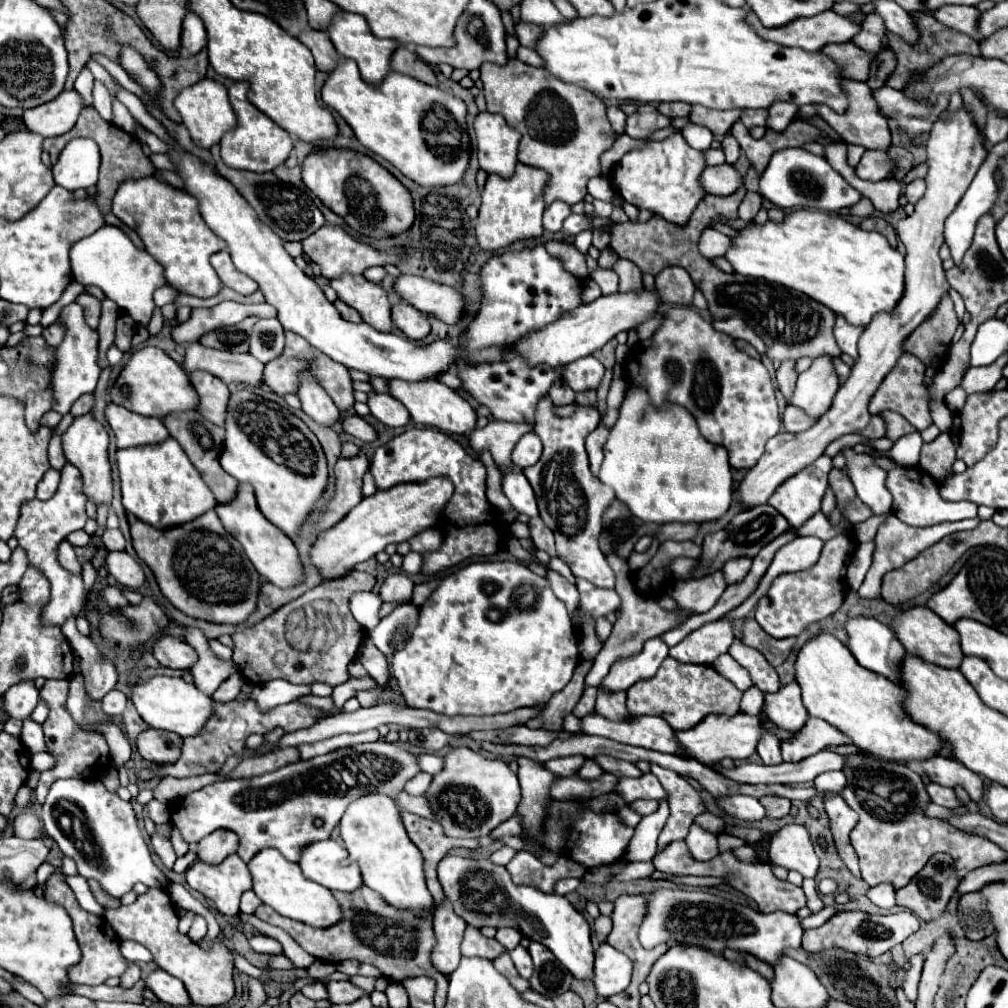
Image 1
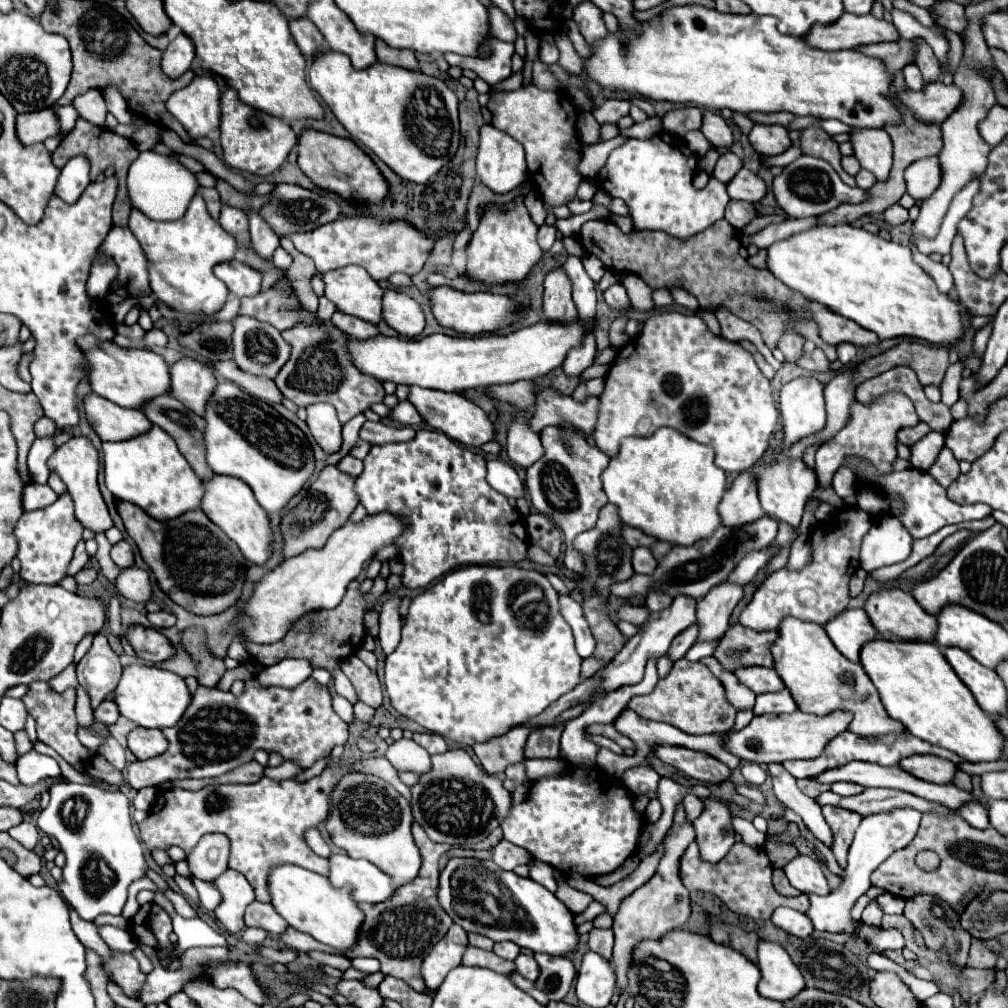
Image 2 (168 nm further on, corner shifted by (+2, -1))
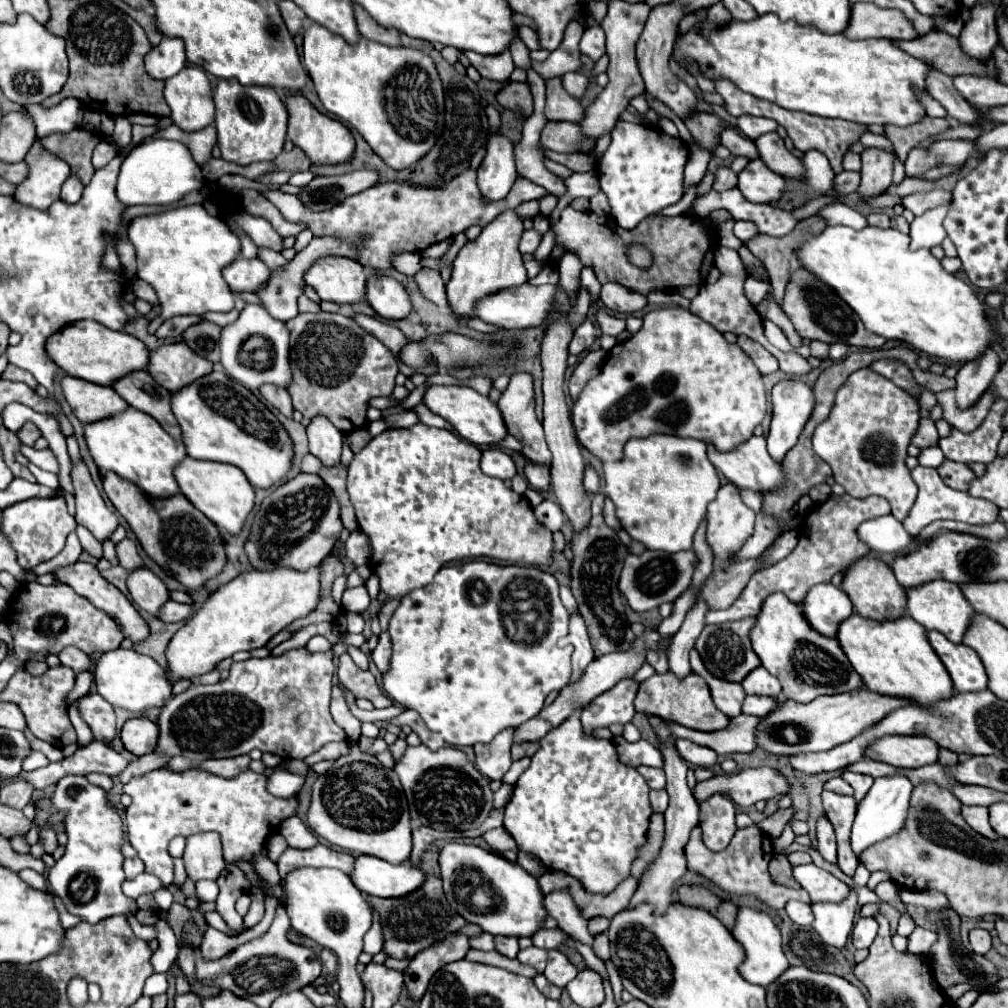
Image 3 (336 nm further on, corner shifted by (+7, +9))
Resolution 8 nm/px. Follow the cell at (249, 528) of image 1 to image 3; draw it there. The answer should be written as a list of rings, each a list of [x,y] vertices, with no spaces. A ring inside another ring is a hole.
[[[185,457],[173,471],[175,481],[181,489],[181,493],[203,513],[207,515],[221,531],[227,533],[239,533],[247,515],[253,509],[253,487],[247,481],[247,477],[243,475],[243,471],[239,471],[235,465],[227,465],[227,463],[211,463],[211,461],[199,461],[199,459],[191,459]]]

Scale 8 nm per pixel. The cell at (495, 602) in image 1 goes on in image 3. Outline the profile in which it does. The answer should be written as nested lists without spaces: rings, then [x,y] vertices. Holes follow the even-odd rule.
[[[467,561],[467,563],[459,563],[459,565],[447,565],[433,577],[433,581],[429,585],[413,589],[409,595],[405,595],[401,599],[401,605],[393,613],[393,617],[389,621],[393,657],[391,657],[389,671],[383,675],[383,689],[393,699],[393,703],[397,703],[405,709],[417,711],[431,731],[437,731],[443,735],[445,743],[455,745],[455,747],[489,743],[503,729],[519,727],[521,723],[535,717],[535,713],[539,713],[543,709],[545,697],[551,691],[563,689],[569,683],[573,647],[565,643],[567,635],[569,635],[569,613],[559,599],[559,583],[555,581],[555,577],[551,573],[541,571],[539,567],[495,565],[495,563],[487,563],[487,561]]]

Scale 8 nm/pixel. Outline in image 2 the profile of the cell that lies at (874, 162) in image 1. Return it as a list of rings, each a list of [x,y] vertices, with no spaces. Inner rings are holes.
[[[864,169],[858,171],[858,175],[856,175],[856,185],[858,185],[860,189],[870,189],[874,183],[876,183],[876,177],[874,177],[870,171],[864,171]]]

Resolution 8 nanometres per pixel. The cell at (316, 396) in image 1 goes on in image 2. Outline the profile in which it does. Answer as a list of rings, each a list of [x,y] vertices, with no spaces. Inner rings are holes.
[[[316,403],[316,405],[308,405],[306,411],[308,411],[306,423],[316,443],[326,453],[338,451],[342,445],[342,423],[338,421],[336,409],[330,403]]]

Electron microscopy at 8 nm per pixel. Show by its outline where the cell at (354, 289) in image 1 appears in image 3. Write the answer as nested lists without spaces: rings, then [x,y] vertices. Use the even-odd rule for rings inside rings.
[[[321,257],[303,275],[305,285],[313,287],[323,301],[357,303],[365,297],[367,275],[363,265],[347,257]]]

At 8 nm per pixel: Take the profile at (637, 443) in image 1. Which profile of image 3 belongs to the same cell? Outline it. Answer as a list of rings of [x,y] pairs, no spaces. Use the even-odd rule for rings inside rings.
[[[653,435],[647,439],[629,439],[625,445],[625,457],[617,463],[605,463],[605,493],[617,507],[617,517],[631,539],[645,545],[649,551],[677,553],[687,551],[693,545],[693,535],[705,517],[709,501],[715,499],[721,483],[715,467],[707,459],[707,445],[697,439],[683,439],[675,435]]]

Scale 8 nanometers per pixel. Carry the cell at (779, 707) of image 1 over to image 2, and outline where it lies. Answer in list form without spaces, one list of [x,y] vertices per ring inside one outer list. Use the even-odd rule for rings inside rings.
[[[784,687],[782,691],[776,693],[764,693],[756,697],[754,705],[754,715],[764,715],[764,713],[792,713],[796,711],[796,703],[792,699],[792,693]]]

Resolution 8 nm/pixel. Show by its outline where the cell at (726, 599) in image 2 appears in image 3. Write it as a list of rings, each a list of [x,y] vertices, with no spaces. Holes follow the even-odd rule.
[[[699,601],[695,607],[689,609],[685,623],[677,631],[677,635],[671,639],[671,645],[667,649],[667,659],[669,659],[669,671],[675,673],[679,679],[687,677],[691,671],[689,667],[689,649],[695,645],[701,629],[705,627],[705,613],[707,613],[705,601]]]

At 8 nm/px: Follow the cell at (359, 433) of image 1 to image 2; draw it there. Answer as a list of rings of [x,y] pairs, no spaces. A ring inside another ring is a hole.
[[[366,421],[360,429],[360,439],[370,443],[370,445],[384,445],[384,443],[392,443],[392,441],[410,441],[414,437],[414,429],[412,427],[392,427],[388,423],[374,423],[374,421]]]

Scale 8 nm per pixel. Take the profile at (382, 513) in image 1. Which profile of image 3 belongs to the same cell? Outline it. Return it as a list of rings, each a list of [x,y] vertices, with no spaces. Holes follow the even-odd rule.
[[[319,567],[307,573],[291,569],[275,571],[245,571],[219,591],[209,595],[203,607],[173,635],[165,657],[167,675],[171,683],[181,679],[193,679],[205,675],[223,659],[233,657],[237,651],[251,651],[265,647],[267,641],[277,635],[291,621],[305,617],[319,603]]]

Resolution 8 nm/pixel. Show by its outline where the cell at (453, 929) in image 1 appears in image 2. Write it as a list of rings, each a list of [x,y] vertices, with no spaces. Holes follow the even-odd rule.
[[[452,925],[448,933],[432,947],[432,951],[426,955],[422,963],[422,977],[426,981],[428,991],[436,991],[444,977],[460,965],[462,955],[468,947],[466,931],[458,925]]]

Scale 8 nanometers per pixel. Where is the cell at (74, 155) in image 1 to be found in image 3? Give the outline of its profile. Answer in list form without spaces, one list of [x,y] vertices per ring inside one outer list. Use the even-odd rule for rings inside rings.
[[[69,175],[69,179],[67,179],[65,185],[63,185],[61,199],[67,201],[67,203],[77,203],[77,201],[81,199],[81,193],[83,193],[81,181],[79,181],[75,175]]]

